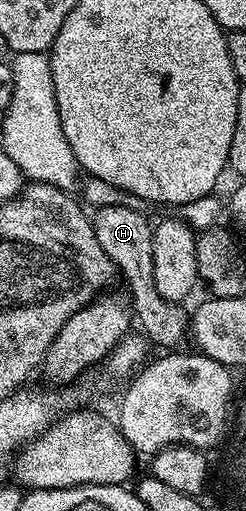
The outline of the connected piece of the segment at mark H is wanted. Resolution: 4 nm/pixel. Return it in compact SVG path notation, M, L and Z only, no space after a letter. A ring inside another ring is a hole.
M104 206L97 208L92 215L95 240L102 251L125 279L133 316L144 337L160 349L174 349L187 338L190 317L179 303L167 302L154 285L153 226L148 223L142 211L130 210L124 206Z

